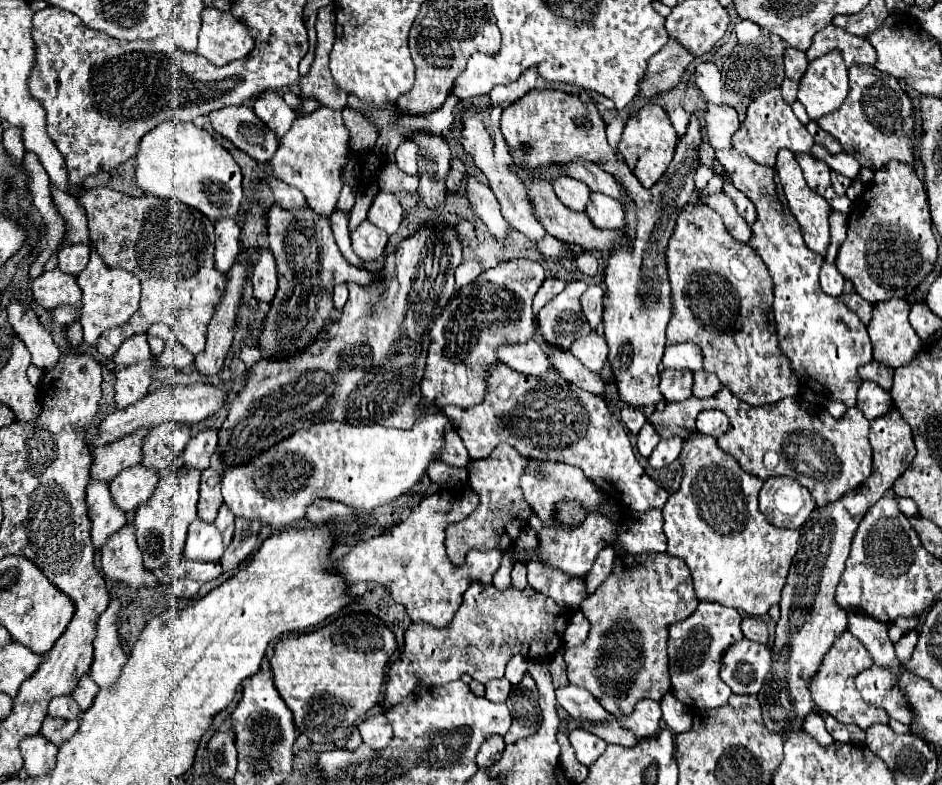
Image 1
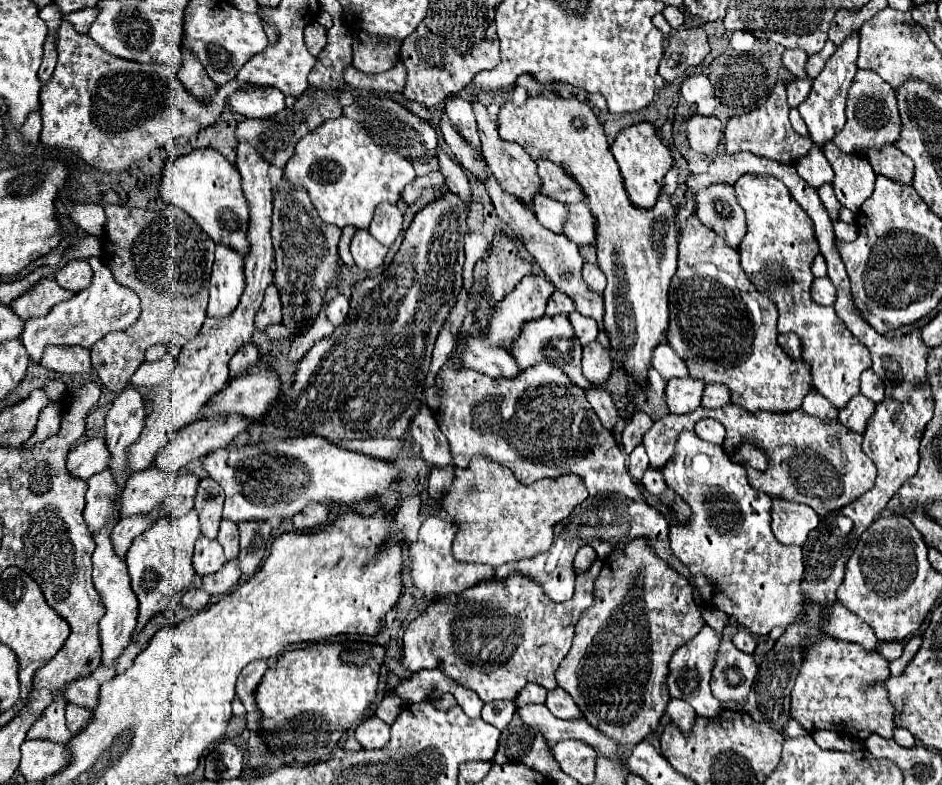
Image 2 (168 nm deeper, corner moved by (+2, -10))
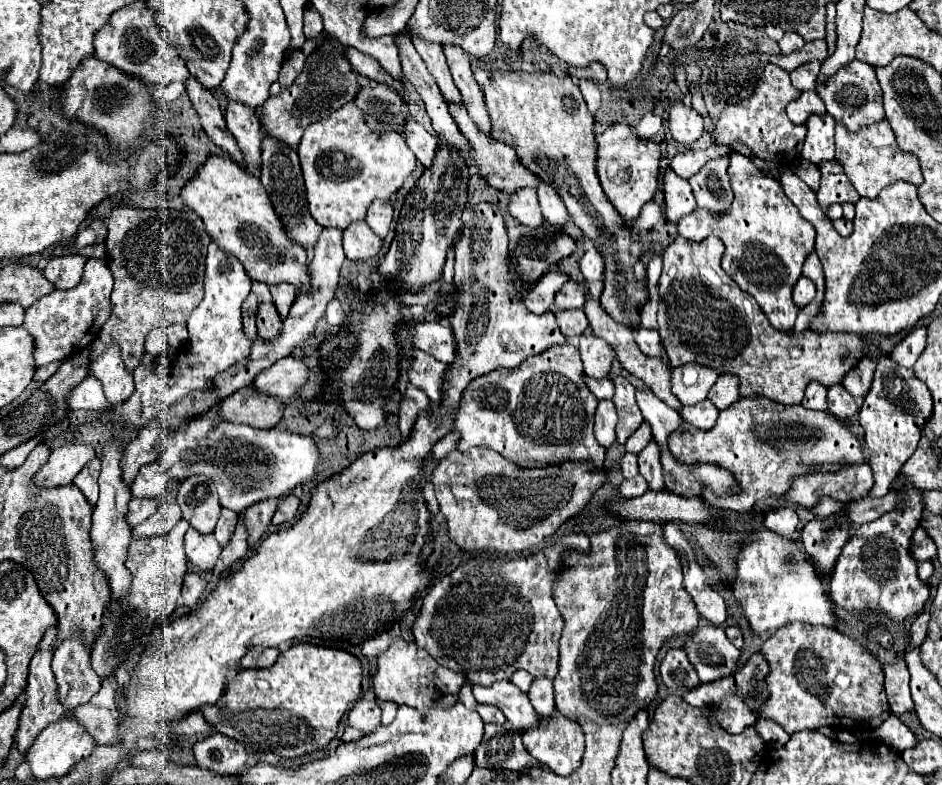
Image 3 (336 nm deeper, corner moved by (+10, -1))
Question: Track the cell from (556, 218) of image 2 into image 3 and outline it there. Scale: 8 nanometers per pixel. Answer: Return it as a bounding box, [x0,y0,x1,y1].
[508,188,544,228]

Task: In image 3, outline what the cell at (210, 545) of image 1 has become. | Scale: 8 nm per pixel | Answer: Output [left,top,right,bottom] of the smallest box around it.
[186,528,222,570]

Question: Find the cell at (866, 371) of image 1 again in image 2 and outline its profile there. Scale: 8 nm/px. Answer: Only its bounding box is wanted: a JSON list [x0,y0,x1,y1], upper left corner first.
[860,369,884,403]

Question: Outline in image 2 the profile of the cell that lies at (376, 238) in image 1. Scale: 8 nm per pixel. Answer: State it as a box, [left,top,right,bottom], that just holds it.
[352,229,388,271]

